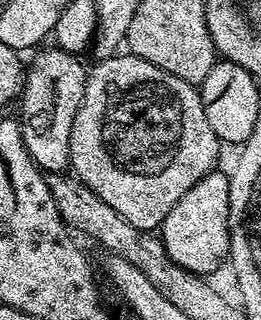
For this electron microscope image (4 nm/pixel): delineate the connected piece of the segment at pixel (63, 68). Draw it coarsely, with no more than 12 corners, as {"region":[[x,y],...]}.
{"region":[[37,51],[18,97],[26,150],[69,167],[88,74],[79,55]]}

